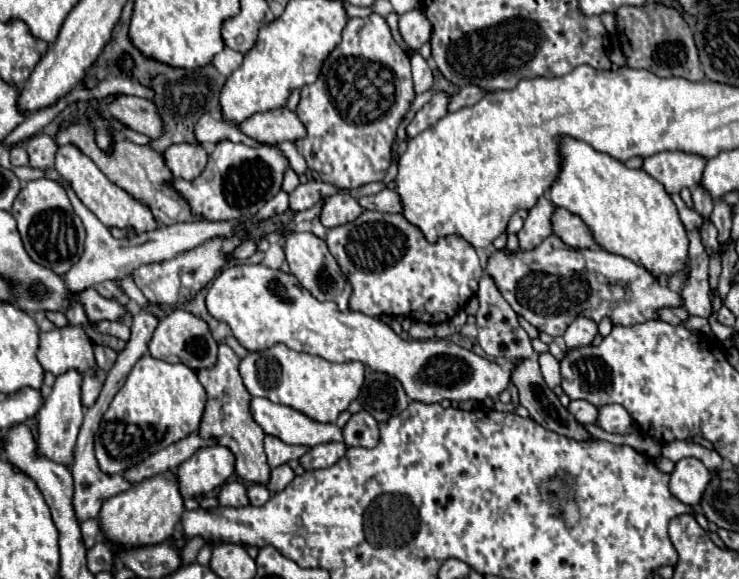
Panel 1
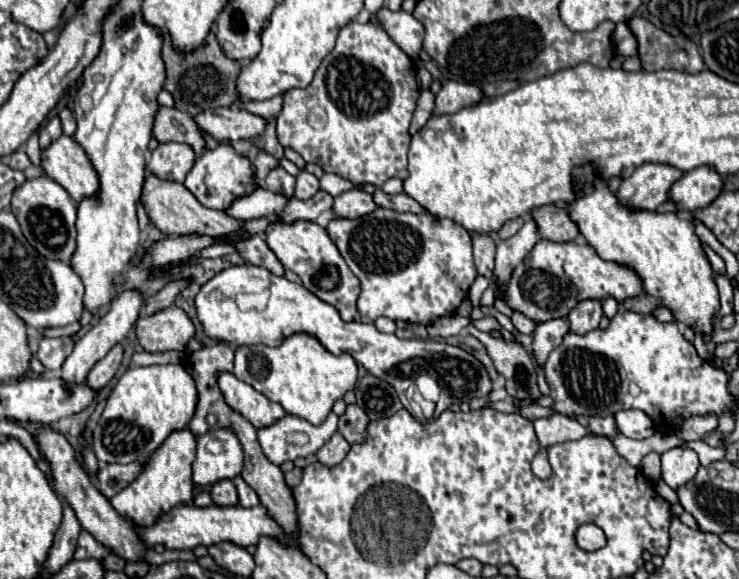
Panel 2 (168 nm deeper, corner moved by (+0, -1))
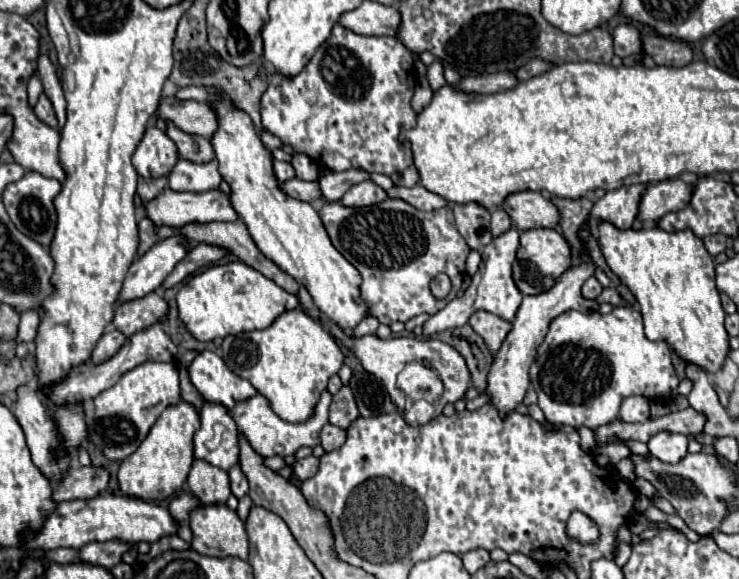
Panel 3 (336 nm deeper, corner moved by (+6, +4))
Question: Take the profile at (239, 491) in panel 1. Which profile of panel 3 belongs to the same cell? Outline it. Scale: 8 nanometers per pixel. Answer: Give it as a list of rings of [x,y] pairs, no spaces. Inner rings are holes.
[[[196,459],[192,463],[188,487],[192,495],[198,497],[204,505],[224,505],[226,499],[230,497],[228,473],[202,459]]]

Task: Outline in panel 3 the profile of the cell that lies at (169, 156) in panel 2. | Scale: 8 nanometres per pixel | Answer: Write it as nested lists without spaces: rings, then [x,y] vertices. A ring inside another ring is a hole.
[[[156,125],[146,127],[142,141],[138,143],[132,163],[142,177],[162,177],[172,171],[178,161],[178,151],[174,141],[160,131]]]

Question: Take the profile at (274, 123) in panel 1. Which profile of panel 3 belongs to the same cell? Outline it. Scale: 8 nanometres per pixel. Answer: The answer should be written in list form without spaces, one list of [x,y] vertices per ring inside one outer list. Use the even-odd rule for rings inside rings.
[[[164,97],[160,101],[156,119],[170,121],[184,133],[200,135],[206,139],[212,137],[212,133],[218,129],[218,117],[206,103],[182,101],[176,97]]]

